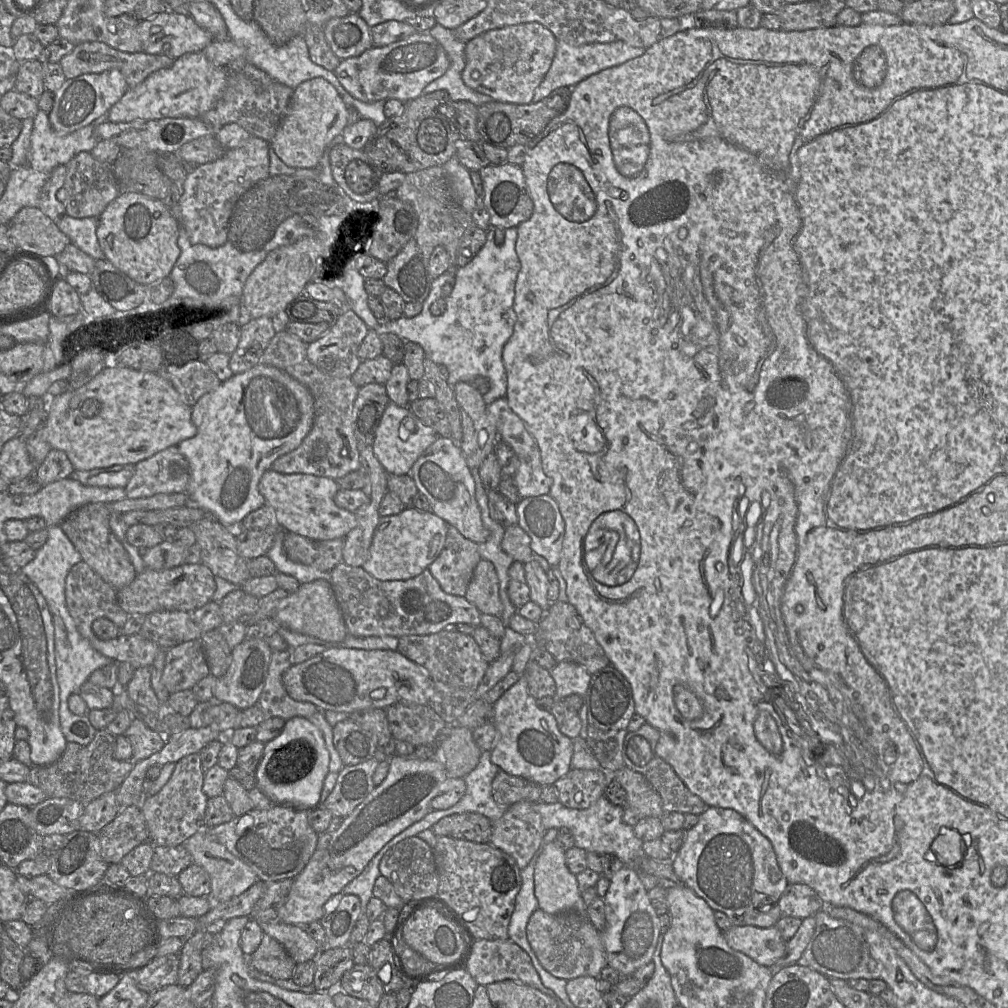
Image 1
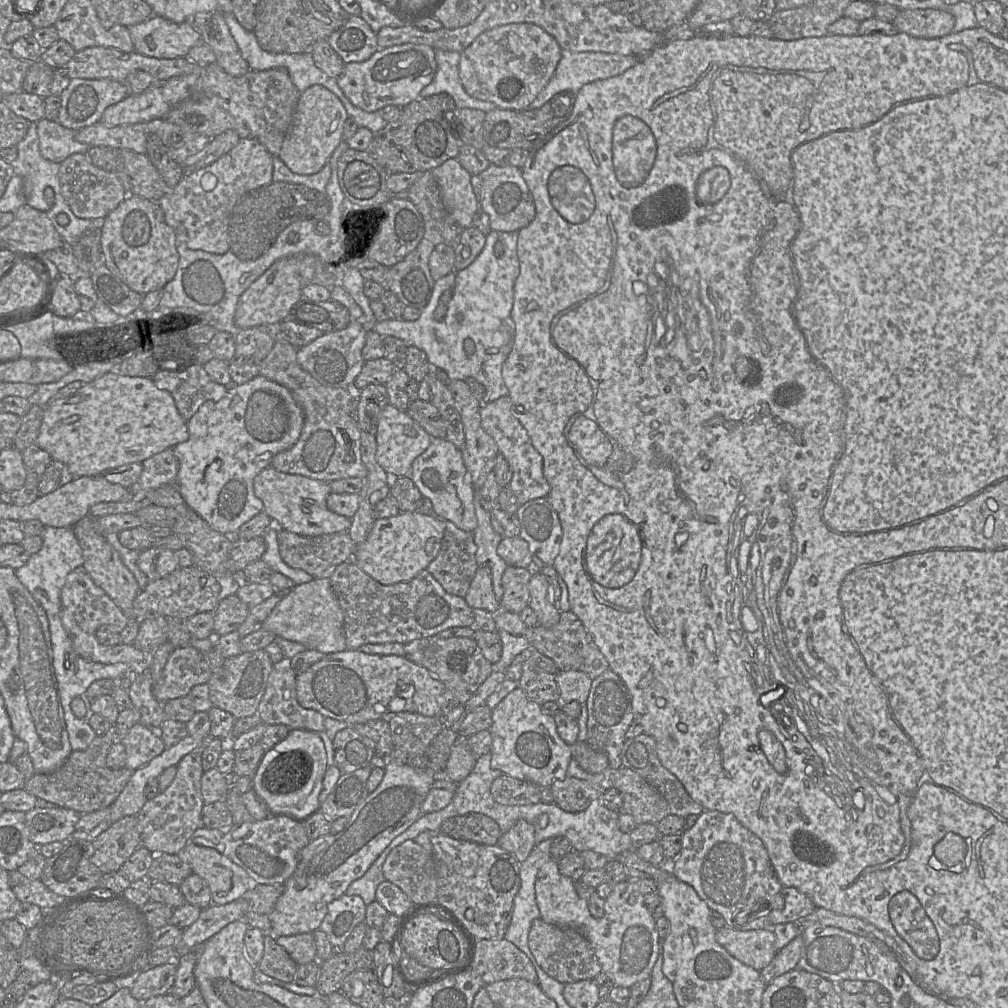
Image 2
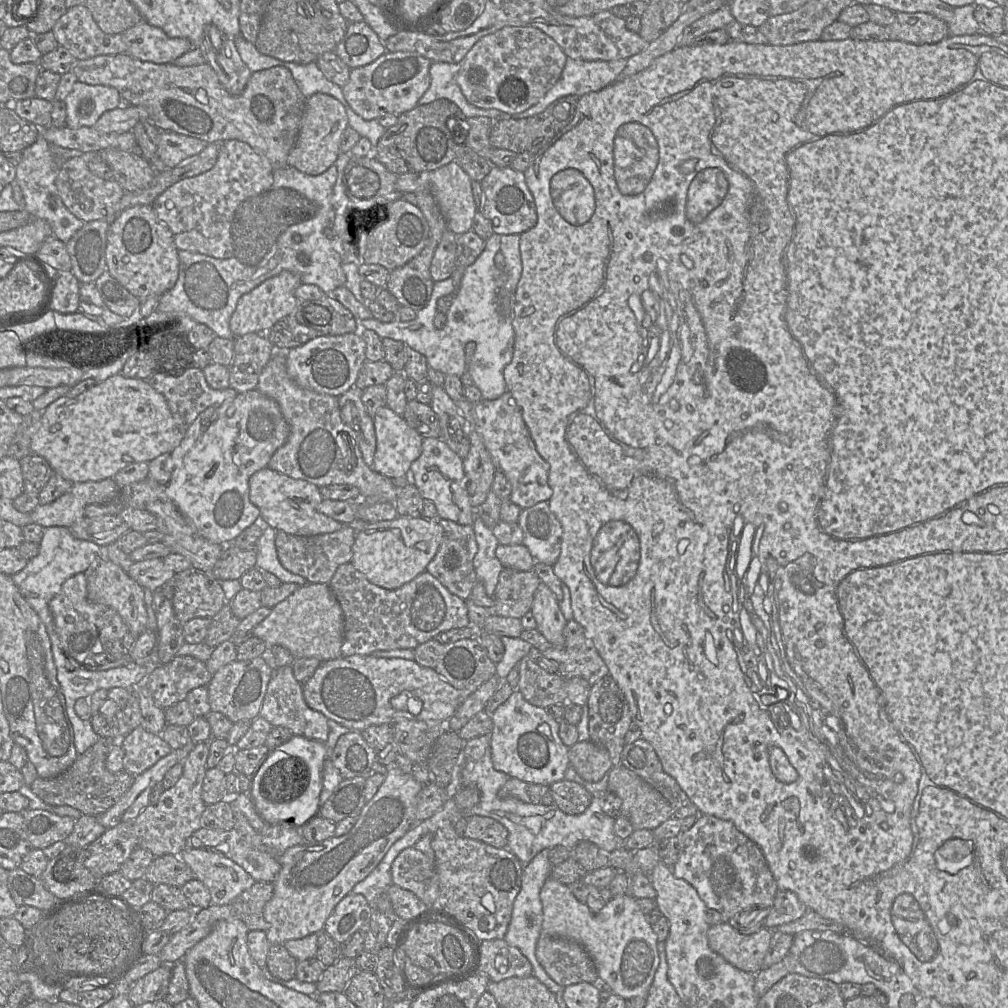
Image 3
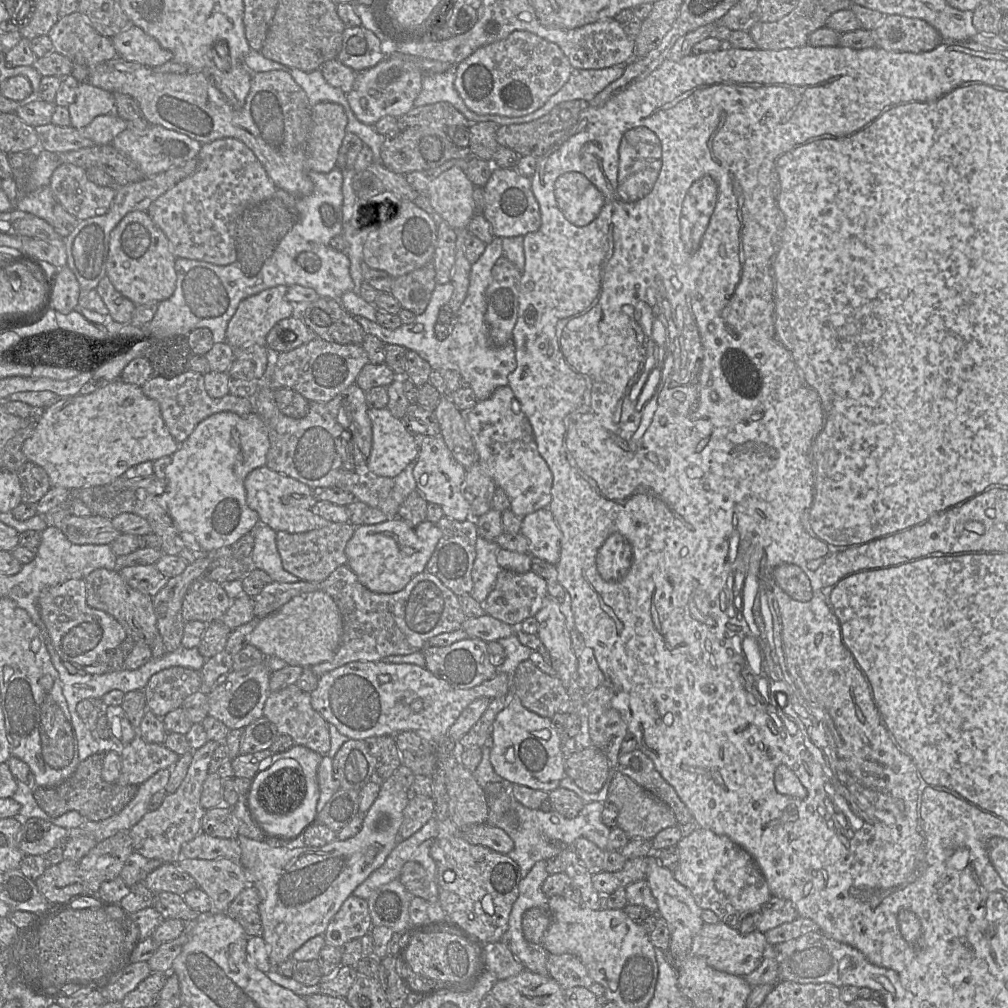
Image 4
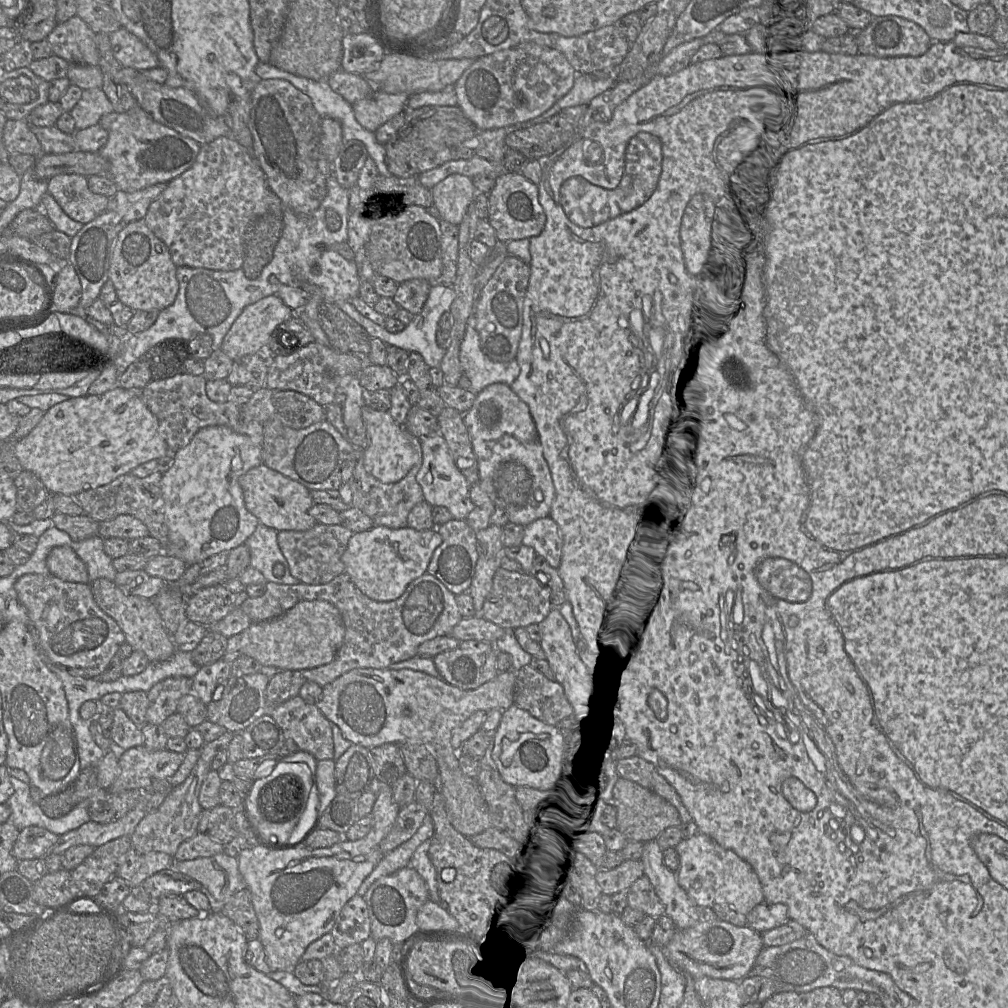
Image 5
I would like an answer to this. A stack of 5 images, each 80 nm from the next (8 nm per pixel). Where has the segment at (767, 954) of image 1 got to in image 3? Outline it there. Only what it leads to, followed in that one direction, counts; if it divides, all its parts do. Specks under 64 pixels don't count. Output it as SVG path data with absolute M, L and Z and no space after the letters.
M722 922L716 926L710 926L707 937L710 948L731 965L742 971L757 974L762 969L763 960L770 946L773 930L776 929L763 927L753 934L744 935L729 924Z

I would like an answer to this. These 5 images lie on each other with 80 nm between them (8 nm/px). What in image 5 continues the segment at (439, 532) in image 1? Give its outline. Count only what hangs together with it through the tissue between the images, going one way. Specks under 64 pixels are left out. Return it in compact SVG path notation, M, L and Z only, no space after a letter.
M374 526L354 533L341 560L356 587L370 599L385 602L399 598L410 582L427 573L435 549L443 539L437 529L414 530L410 527L392 529Z

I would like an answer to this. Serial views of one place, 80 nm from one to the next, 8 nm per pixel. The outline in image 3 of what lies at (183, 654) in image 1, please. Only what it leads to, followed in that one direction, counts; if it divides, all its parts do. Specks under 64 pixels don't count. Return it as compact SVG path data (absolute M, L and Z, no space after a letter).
M175 656L170 662L158 665L146 678L146 685L154 703L166 709L173 704L186 699L187 694L194 688L207 686L213 674L209 672L206 662L192 656Z

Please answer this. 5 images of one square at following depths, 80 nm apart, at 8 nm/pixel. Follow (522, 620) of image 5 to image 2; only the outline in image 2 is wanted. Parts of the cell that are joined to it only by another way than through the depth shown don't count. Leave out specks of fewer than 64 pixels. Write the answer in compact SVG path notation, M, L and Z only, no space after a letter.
M507 566L502 575L503 595L500 602L502 611L520 614L529 606L529 581L532 575L532 569Z

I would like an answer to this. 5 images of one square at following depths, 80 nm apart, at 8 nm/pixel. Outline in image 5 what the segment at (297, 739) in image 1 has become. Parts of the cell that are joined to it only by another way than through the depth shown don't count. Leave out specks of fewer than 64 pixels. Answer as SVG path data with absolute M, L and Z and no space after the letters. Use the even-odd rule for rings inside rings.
M299 750L298 752L292 754L292 755L278 758L274 762L274 767L273 767L271 773L269 775L267 775L266 777L264 776L262 778L256 779L254 781L254 783L252 783L252 787L251 787L250 791L248 792L248 795L246 795L246 797L242 797L242 798L247 798L247 817L248 817L248 820L249 820L250 824L258 832L261 841L266 846L270 846L270 847L274 847L274 848L288 848L289 846L295 846L295 845L301 843L311 833L311 831L317 827L317 821L318 821L317 789L316 789L316 783L314 782L316 764L317 764L316 758L314 756L312 756L310 753L302 751L302 750ZM300 800L302 800L301 813L298 816L296 816L296 814L294 814L295 818L293 816L291 816L287 820L280 820L284 816L284 812L291 812L292 809L295 810L295 805L293 804L293 802L298 802L298 804L299 804Z

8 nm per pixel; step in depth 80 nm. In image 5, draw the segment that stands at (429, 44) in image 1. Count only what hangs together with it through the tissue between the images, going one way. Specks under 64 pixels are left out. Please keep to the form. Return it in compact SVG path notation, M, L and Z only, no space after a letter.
M375 91L373 96L355 102L352 108L359 124L374 132L398 114L404 114L411 95L406 93L388 94Z

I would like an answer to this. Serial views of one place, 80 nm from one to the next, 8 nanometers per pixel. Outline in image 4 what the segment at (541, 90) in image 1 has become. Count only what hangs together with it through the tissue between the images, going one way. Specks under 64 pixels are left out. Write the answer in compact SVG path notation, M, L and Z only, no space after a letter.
M619 64L602 69L572 69L568 81L542 107L527 115L511 119L511 124L521 124L535 120L549 113L554 106L561 102L570 100L591 101L623 74L625 65Z

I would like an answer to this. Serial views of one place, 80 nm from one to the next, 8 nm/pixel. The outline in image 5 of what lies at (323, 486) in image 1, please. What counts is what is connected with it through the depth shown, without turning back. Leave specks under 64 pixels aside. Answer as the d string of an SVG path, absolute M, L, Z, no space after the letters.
M263 463L243 474L239 478L239 485L247 510L257 517L261 524L276 531L306 531L317 524L308 512L314 505L310 490Z

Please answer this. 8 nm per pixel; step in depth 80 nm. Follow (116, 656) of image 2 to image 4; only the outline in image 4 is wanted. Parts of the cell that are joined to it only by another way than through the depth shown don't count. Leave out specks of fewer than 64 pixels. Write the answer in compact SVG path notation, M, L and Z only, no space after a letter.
M70 579L44 589L38 598L38 608L53 647L63 661L88 674L110 671L111 651L121 644L127 634L113 616L87 604L85 579Z

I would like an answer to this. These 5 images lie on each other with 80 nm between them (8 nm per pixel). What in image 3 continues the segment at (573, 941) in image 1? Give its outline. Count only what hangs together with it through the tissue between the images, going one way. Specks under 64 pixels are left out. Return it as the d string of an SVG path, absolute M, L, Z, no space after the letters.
M542 930L535 955L550 978L562 987L581 982L593 984L599 977L592 958L582 946L544 935Z

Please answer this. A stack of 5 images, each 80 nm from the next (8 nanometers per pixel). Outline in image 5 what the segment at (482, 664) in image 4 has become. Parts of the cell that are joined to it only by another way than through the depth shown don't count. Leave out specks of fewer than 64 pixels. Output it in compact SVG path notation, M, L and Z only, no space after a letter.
M466 640L452 650L437 654L433 661L443 680L471 690L497 676L496 654L494 643Z

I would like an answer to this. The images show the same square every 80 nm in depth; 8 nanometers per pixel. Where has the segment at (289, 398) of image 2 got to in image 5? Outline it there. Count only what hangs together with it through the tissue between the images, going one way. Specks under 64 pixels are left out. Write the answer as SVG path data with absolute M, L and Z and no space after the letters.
M227 426L204 427L186 446L175 452L173 464L163 474L161 480L163 512L169 529L167 554L191 565L220 552L227 553L244 544L255 531L259 520L245 506L239 478L261 463L262 445L256 445L250 437L238 434Z

